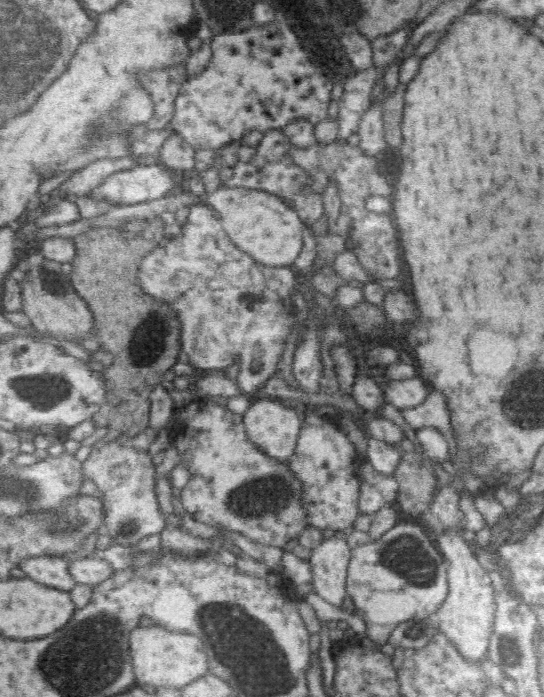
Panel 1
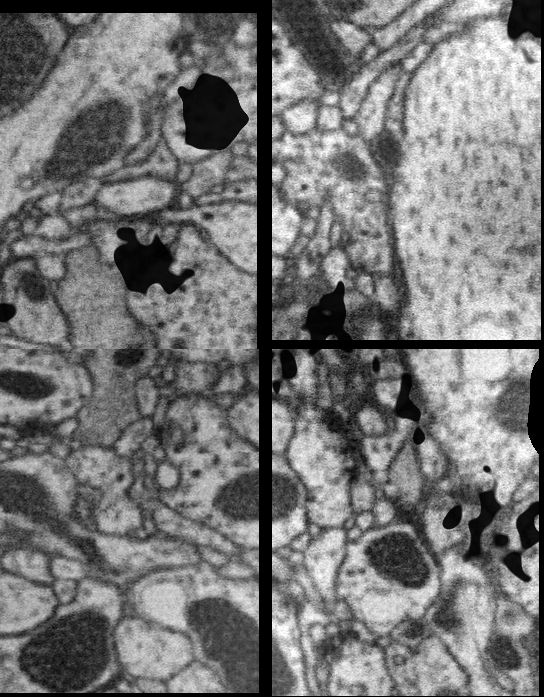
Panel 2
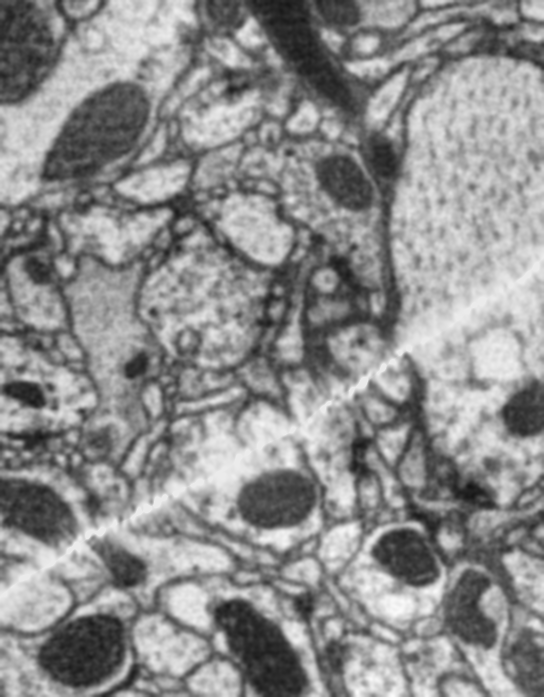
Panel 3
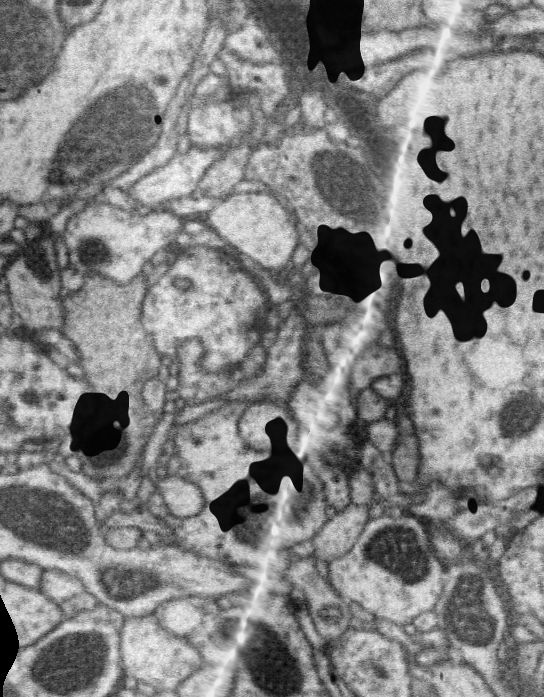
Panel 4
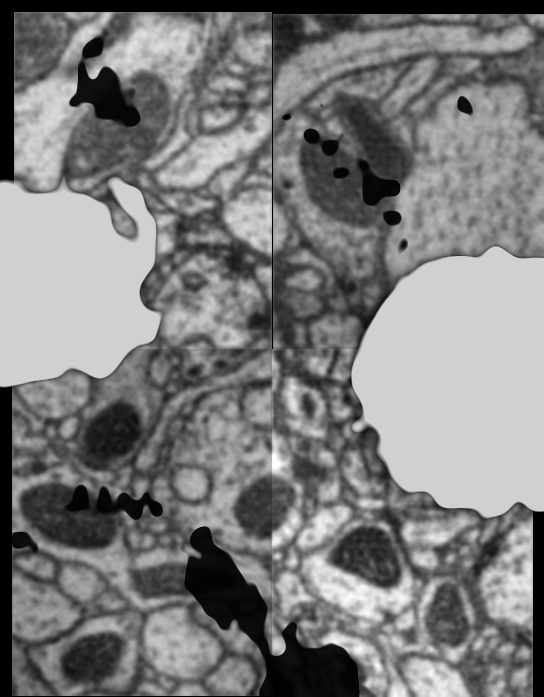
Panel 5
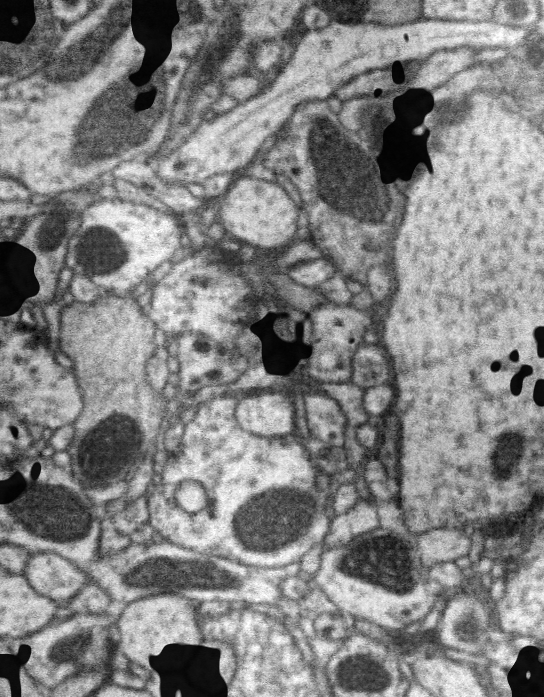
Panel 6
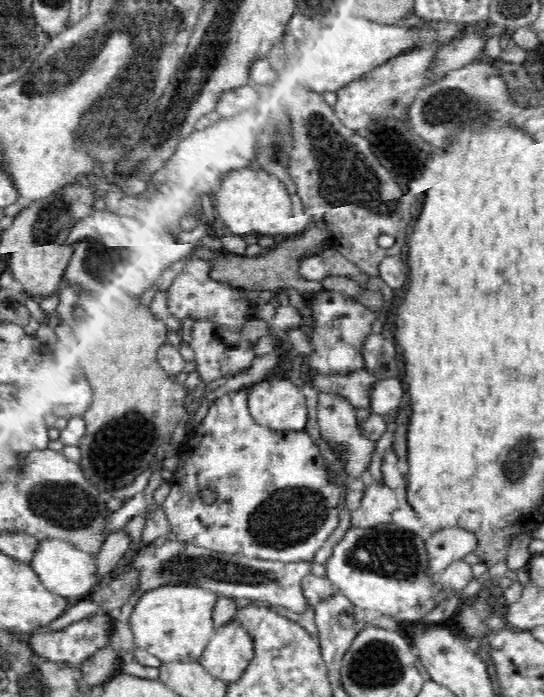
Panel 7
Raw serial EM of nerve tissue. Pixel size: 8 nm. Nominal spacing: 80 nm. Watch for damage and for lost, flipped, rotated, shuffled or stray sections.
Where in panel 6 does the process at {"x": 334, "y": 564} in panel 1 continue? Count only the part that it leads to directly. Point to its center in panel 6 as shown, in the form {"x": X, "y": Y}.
{"x": 362, "y": 518}

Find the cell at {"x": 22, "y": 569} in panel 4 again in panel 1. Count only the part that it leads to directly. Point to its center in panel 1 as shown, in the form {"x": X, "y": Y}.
{"x": 54, "y": 572}

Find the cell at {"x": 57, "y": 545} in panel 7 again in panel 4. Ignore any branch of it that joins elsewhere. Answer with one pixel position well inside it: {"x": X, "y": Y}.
{"x": 58, "y": 586}

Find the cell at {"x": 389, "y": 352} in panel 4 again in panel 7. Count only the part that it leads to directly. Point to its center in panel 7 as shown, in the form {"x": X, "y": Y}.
{"x": 380, "y": 357}

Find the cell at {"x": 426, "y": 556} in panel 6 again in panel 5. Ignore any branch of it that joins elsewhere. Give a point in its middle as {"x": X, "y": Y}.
{"x": 436, "y": 534}

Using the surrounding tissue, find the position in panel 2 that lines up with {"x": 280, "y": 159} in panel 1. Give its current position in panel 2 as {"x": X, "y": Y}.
{"x": 277, "y": 150}

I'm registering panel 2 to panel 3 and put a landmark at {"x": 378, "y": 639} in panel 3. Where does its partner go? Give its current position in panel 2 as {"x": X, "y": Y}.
{"x": 366, "y": 642}

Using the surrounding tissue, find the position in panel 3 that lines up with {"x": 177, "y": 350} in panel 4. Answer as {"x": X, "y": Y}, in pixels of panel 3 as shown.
{"x": 173, "y": 346}

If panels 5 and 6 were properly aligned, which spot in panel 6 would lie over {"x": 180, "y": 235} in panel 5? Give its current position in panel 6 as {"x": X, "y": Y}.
{"x": 175, "y": 231}

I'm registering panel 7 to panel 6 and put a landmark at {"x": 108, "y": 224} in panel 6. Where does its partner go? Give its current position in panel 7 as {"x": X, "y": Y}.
{"x": 94, "y": 231}

